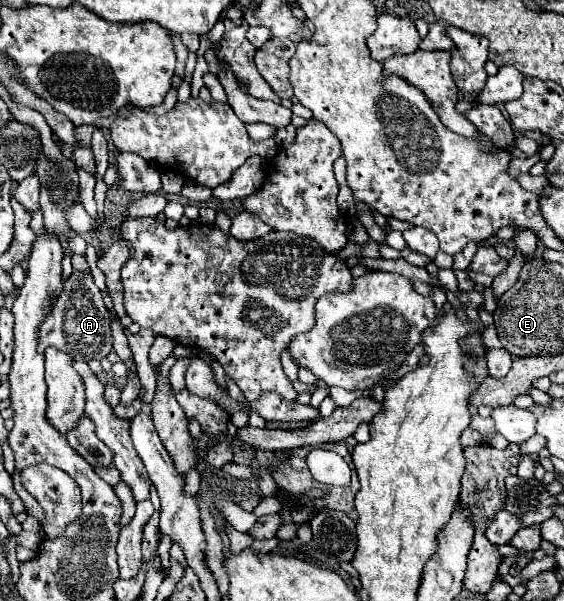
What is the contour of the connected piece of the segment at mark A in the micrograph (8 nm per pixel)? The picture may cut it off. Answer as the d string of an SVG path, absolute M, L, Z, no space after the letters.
M72 271L70 277L64 281L64 289L60 299L54 303L52 313L42 323L40 329L40 353L44 353L46 347L56 347L68 355L72 355L74 361L90 361L90 359L104 359L114 345L112 337L112 317L108 313L110 309L104 303L102 291L96 287L94 277L84 271Z

